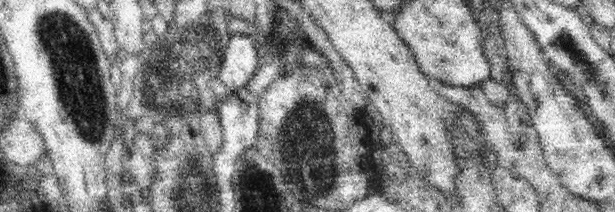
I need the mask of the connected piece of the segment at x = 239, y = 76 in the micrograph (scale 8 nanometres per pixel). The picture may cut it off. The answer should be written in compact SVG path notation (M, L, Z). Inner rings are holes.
M231 36L218 76L228 92L246 86L262 64L262 53L254 41L248 36Z

